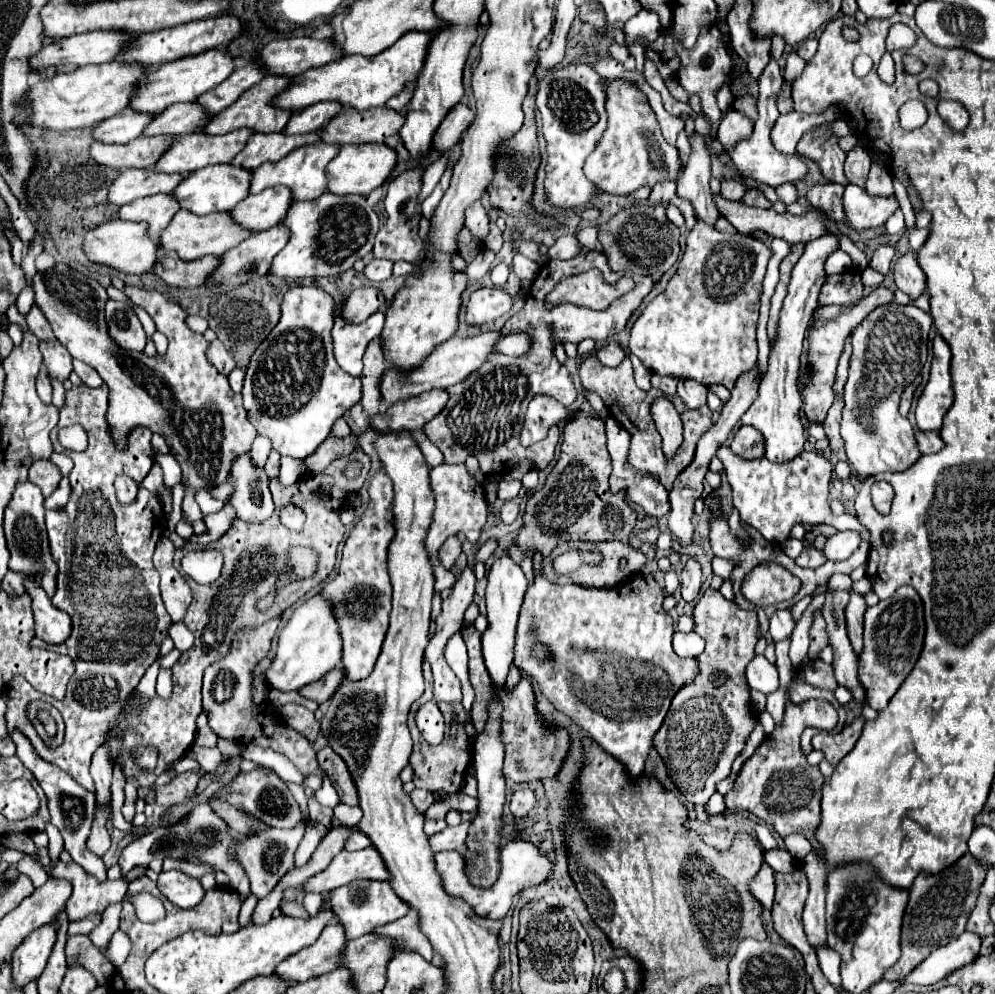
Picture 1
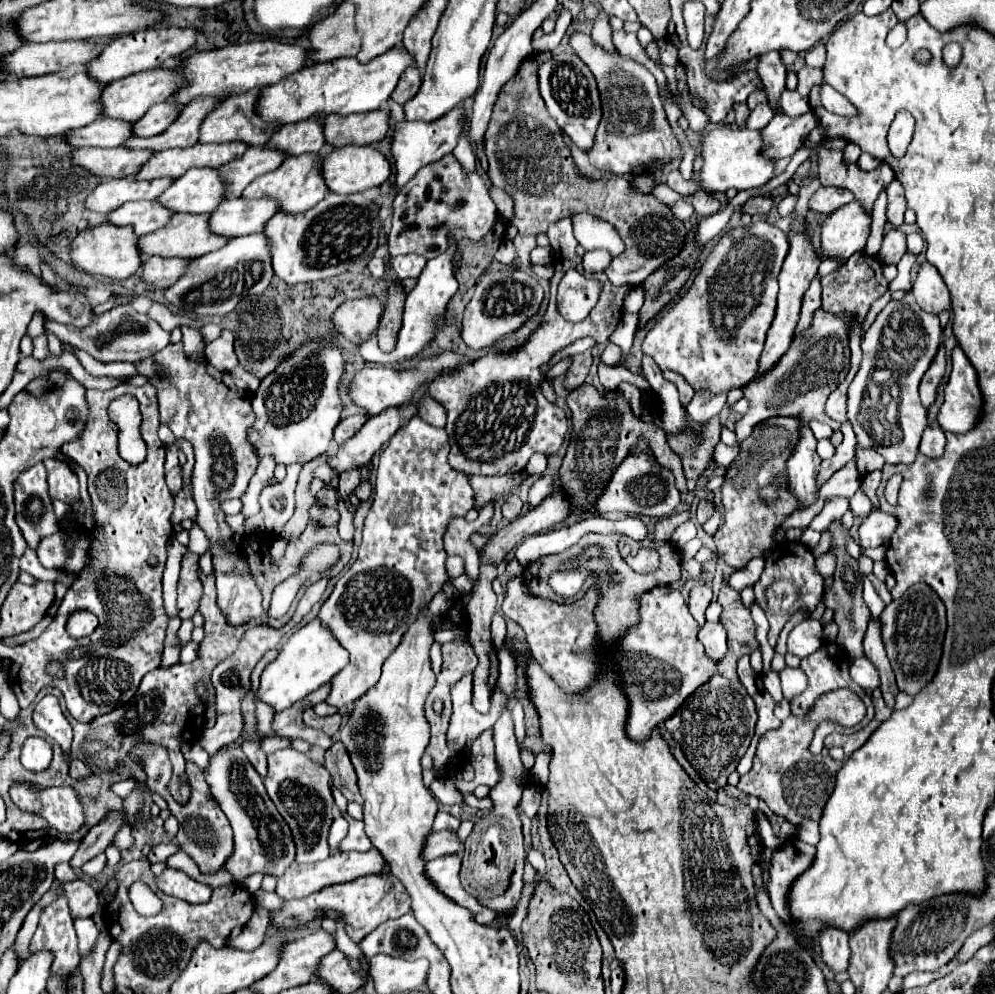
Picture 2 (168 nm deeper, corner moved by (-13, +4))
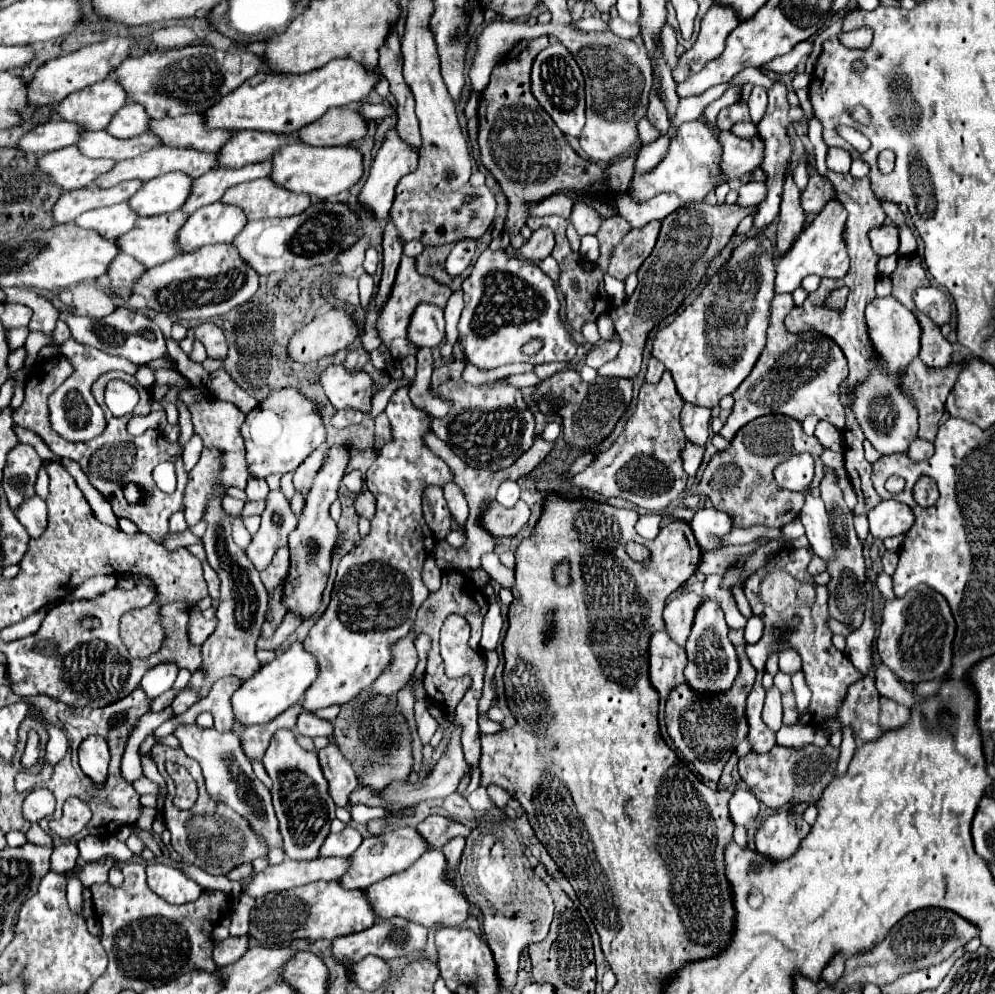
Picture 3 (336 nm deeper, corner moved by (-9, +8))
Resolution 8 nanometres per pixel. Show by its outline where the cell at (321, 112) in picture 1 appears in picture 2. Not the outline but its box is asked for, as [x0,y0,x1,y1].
[267,119,325,155]

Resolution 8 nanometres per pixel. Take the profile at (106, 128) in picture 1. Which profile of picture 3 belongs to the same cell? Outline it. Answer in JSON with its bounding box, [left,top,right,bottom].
[15,119,85,153]

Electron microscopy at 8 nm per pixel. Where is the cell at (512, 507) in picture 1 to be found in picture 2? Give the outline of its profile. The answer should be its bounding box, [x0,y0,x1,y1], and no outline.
[503,495,523,521]

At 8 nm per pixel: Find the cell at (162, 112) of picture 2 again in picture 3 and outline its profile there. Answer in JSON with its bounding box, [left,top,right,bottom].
[105,103,149,139]

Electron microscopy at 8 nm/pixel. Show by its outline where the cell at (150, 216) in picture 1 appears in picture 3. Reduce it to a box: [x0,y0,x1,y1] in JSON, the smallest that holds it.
[75,203,137,241]

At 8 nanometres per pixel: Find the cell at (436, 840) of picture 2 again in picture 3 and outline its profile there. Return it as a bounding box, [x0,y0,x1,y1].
[337,827,429,889]

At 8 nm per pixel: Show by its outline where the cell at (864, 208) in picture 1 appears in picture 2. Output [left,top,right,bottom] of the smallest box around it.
[821,201,871,261]

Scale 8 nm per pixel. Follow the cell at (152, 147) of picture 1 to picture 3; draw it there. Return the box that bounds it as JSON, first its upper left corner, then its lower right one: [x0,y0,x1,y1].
[37,147,115,191]

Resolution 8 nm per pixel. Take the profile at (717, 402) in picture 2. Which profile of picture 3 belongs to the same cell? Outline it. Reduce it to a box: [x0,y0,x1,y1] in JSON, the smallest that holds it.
[681,405,711,447]

